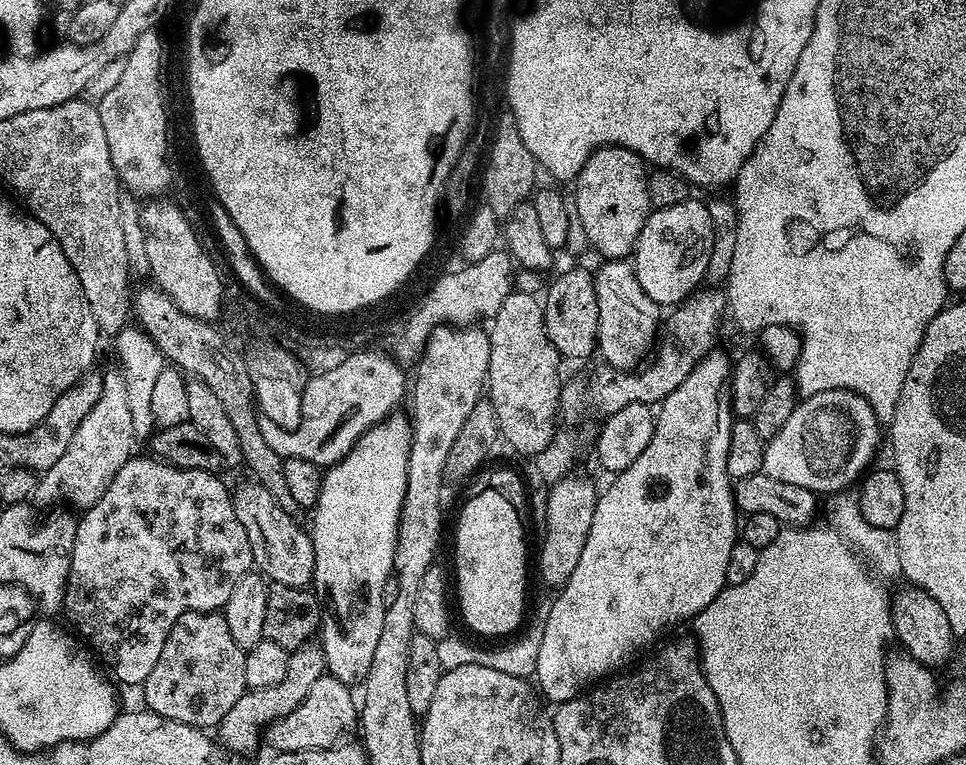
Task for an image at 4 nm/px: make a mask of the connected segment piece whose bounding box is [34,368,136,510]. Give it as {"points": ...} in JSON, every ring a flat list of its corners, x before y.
{"points":[[113,368,103,373,99,398,75,430,66,454,62,454,62,458,58,458,58,462,54,462,54,466,50,466,37,479,35,503,56,506,59,505,56,504,59,500,65,500,66,503,73,504,68,506,80,508,79,510,94,506,94,502,98,502,98,498,106,494,106,486,114,482,114,474,118,474,125,462,132,459,134,443,136,437,127,401,126,379,119,369]]}

